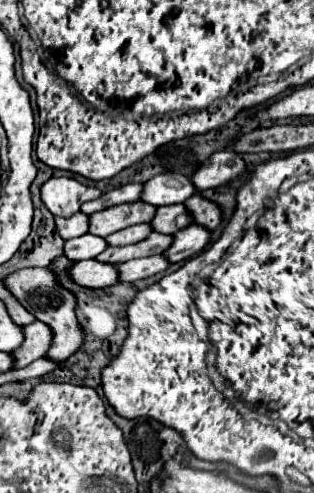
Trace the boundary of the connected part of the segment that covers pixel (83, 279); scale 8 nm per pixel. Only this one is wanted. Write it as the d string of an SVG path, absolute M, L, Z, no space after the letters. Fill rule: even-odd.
M81 260L81 262L73 262L67 268L69 278L83 286L83 288L107 288L119 282L117 278L117 270L113 264L103 264L97 260Z

